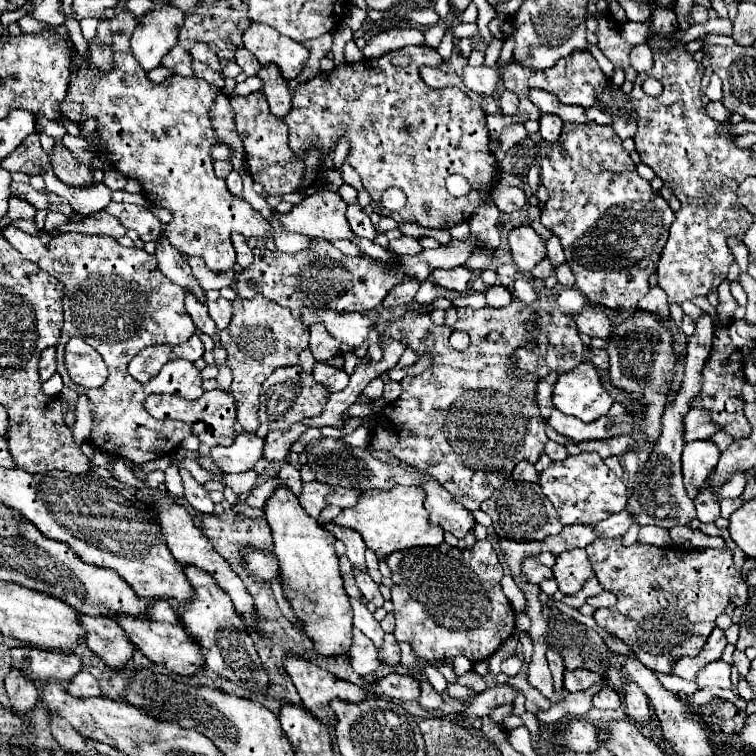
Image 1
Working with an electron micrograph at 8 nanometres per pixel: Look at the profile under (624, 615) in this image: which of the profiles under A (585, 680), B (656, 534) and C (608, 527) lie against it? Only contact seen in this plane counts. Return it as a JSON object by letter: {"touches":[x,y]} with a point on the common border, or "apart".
{"A":"apart","B":{"touches":[653,545]},"C":{"touches":[610,536]}}

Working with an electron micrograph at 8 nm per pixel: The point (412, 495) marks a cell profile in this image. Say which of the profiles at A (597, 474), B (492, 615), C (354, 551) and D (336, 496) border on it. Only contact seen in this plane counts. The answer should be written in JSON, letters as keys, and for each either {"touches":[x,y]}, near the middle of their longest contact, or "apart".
{"A":"apart","B":{"touches":[411,547]},"C":{"touches":[352,529]},"D":{"touches":[355,503]}}

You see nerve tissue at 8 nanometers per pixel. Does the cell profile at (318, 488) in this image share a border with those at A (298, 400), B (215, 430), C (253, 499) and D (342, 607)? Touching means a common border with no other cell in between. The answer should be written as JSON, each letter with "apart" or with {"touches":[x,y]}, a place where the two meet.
{"A":"apart","B":"apart","C":"apart","D":{"touches":[304,510]}}

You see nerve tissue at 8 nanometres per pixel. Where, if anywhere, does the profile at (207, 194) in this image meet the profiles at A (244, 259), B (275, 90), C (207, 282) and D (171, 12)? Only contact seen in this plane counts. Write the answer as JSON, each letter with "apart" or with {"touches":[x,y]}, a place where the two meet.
{"A":{"touches":[233,245]},"B":"apart","C":{"touches":[206,266]},"D":{"touches":[131,48]}}

